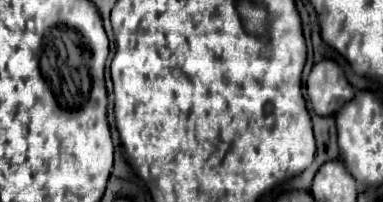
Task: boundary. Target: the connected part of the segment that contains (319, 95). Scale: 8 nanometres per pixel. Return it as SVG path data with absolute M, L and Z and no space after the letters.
M322 60L312 68L306 90L318 116L334 116L354 98L354 88L346 82L340 66L332 60Z

